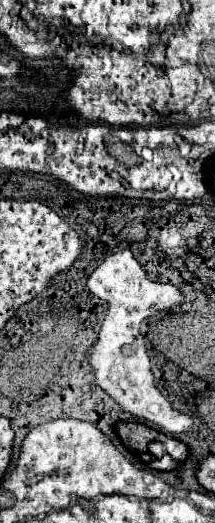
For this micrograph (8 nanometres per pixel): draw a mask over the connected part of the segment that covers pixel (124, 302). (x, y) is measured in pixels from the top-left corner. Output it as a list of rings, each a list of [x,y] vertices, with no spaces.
[[[118,250],[108,256],[88,278],[88,288],[92,294],[106,298],[108,316],[100,328],[98,342],[92,348],[92,368],[98,386],[108,392],[126,412],[150,420],[170,434],[184,434],[192,428],[194,416],[190,412],[180,412],[168,404],[168,400],[154,386],[154,376],[150,374],[150,358],[144,340],[140,340],[140,322],[154,312],[170,312],[184,304],[184,292],[170,282],[154,282],[144,276],[144,270],[136,262],[130,250]]]

